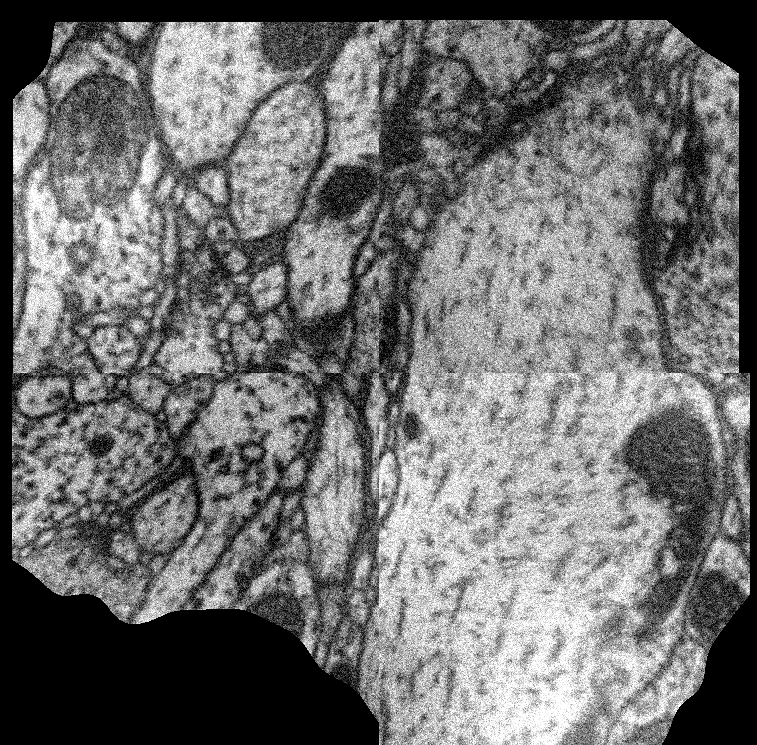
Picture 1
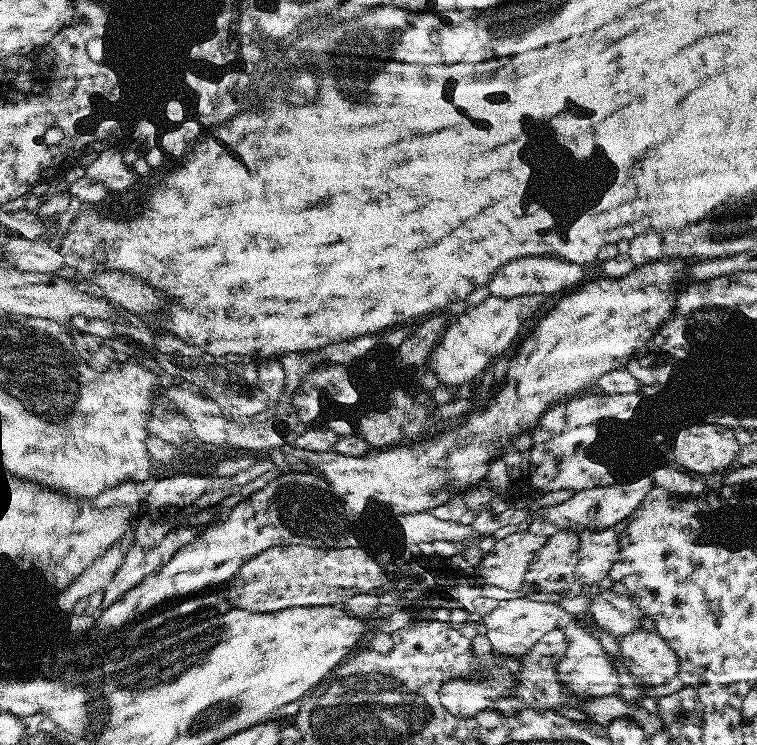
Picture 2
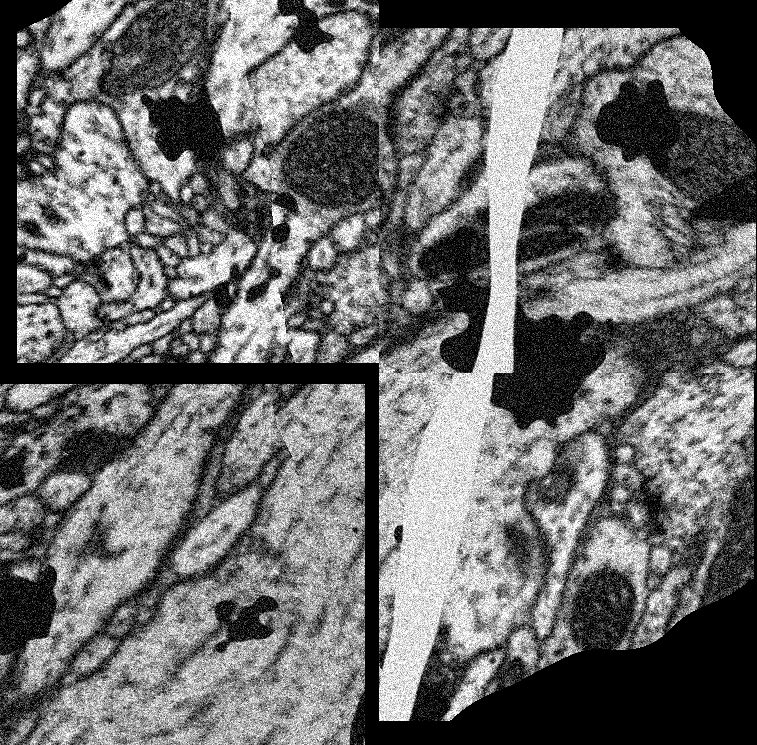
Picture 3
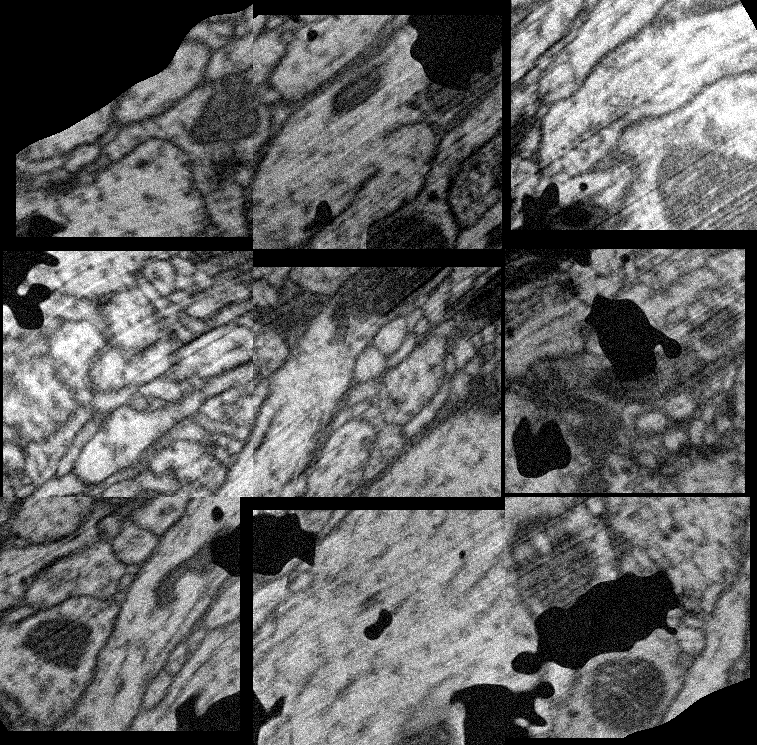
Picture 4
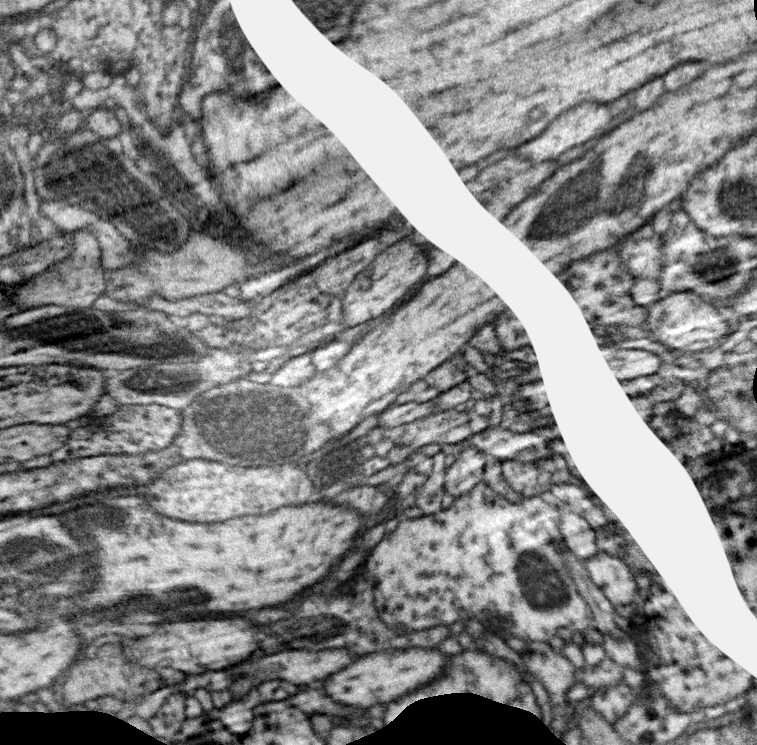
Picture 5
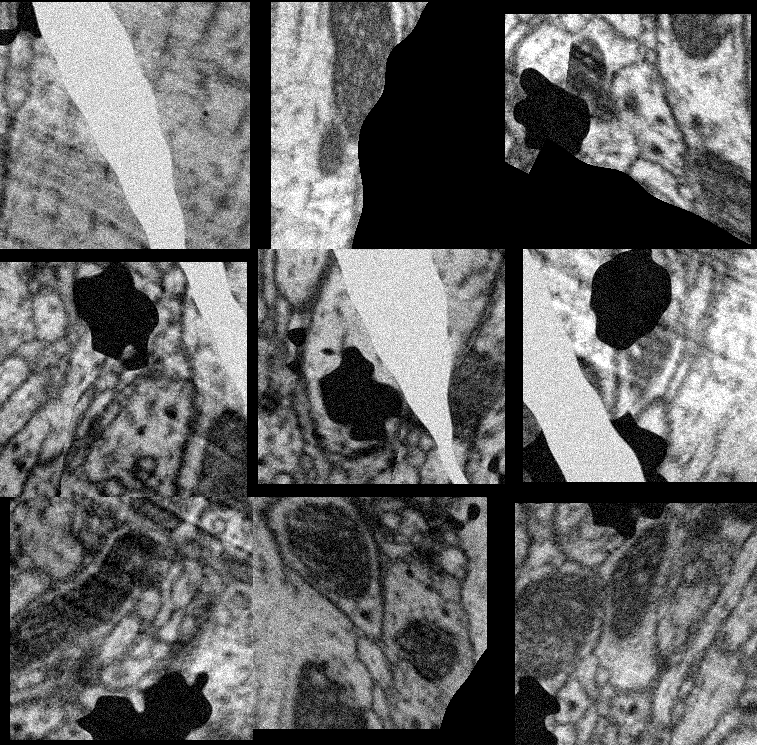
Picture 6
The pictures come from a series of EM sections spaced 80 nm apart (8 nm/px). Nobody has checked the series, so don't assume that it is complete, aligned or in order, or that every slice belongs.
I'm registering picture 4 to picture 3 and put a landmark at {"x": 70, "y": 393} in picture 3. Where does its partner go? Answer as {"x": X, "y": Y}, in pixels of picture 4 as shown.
{"x": 144, "y": 456}

